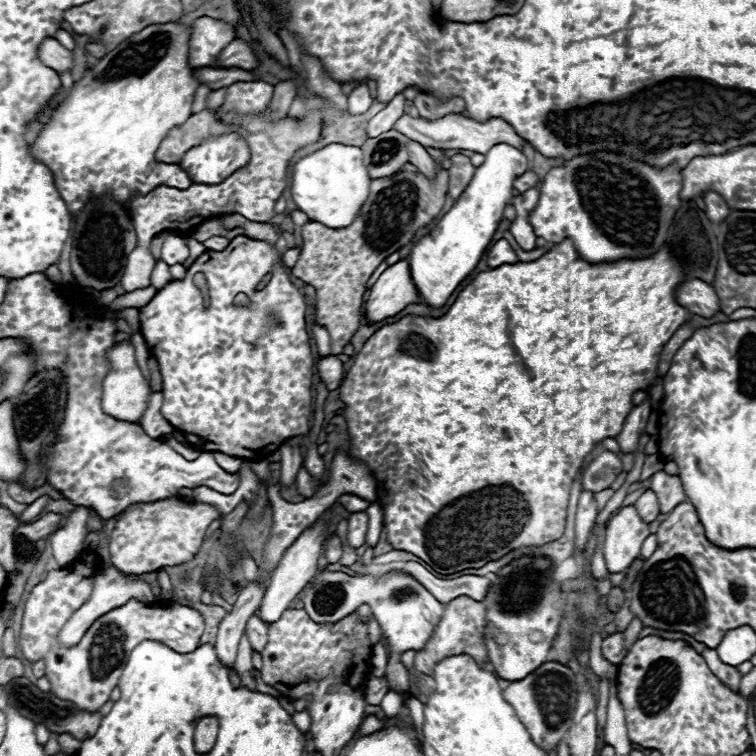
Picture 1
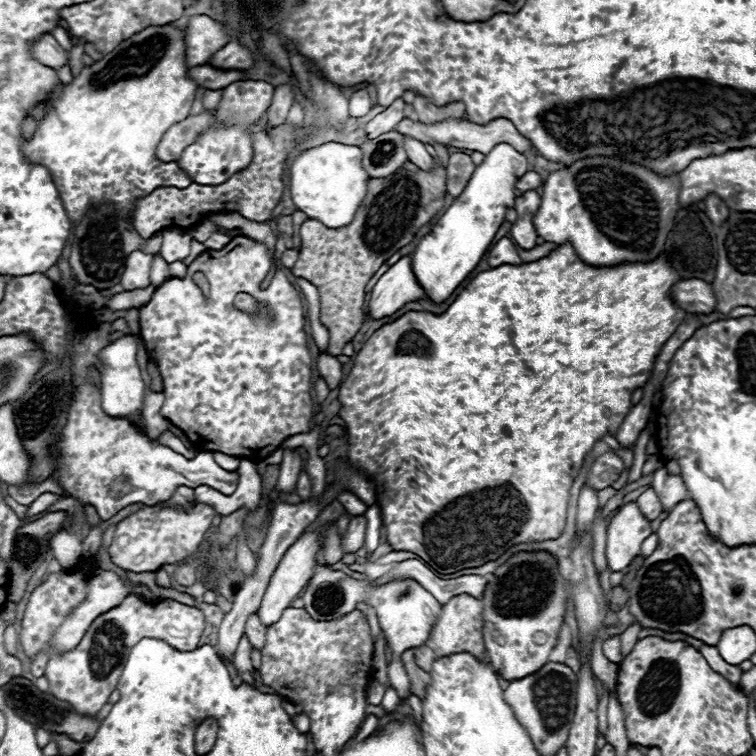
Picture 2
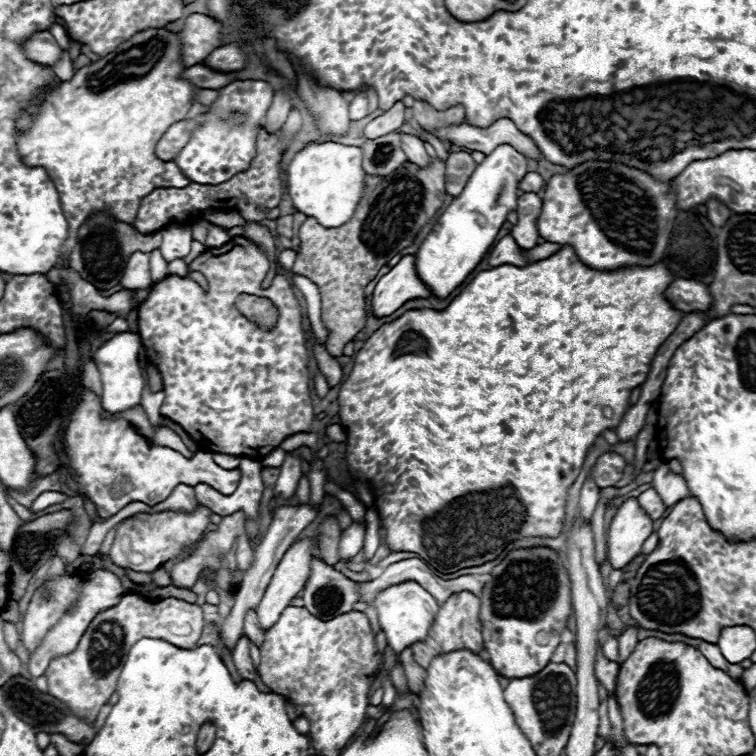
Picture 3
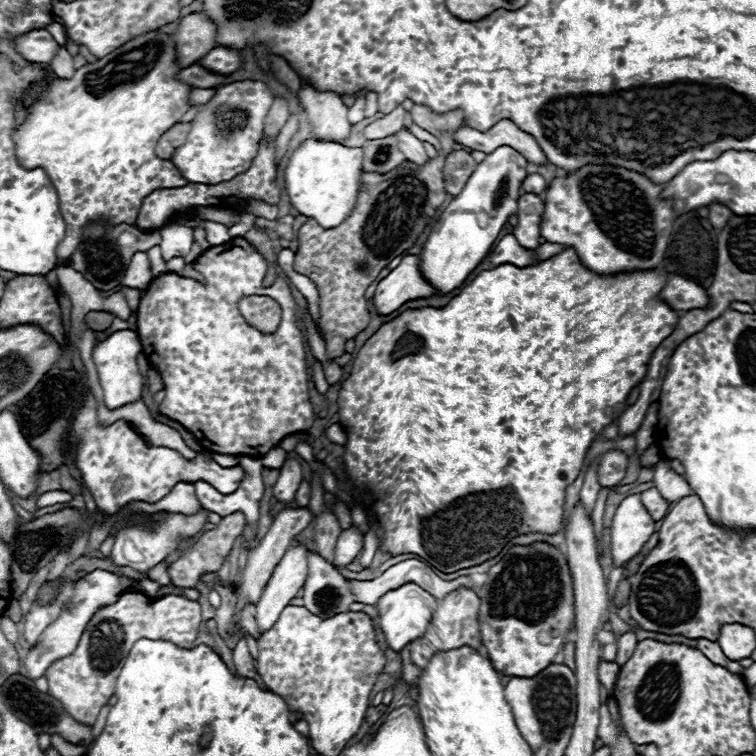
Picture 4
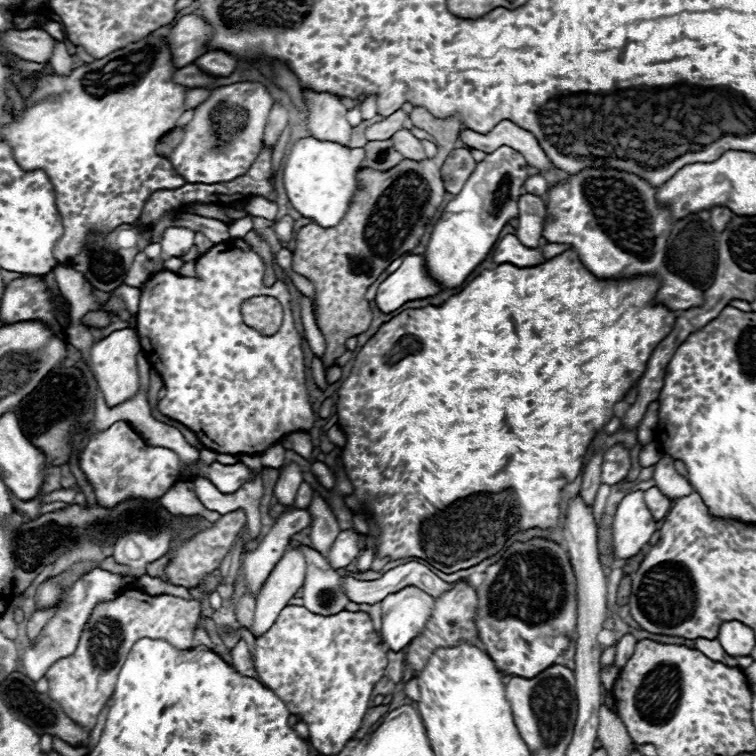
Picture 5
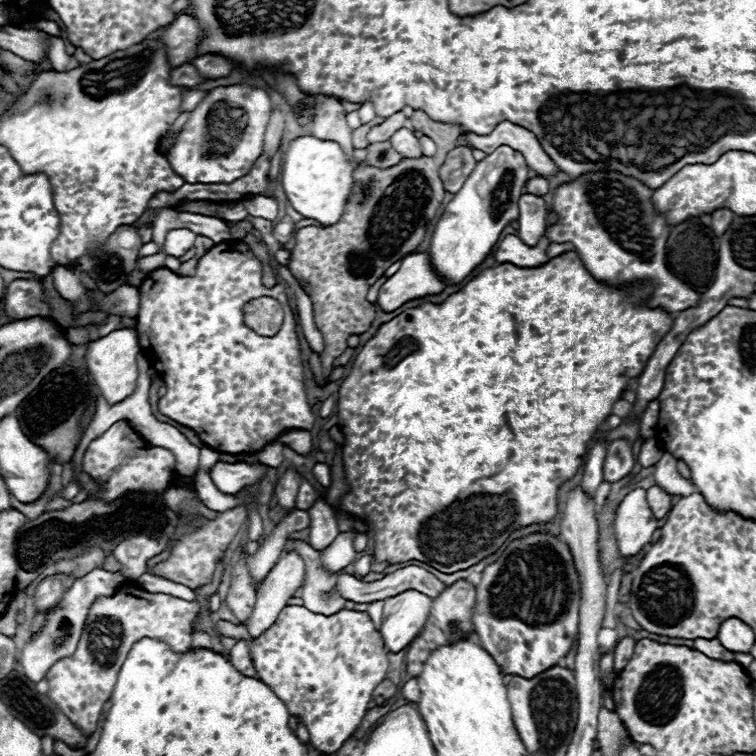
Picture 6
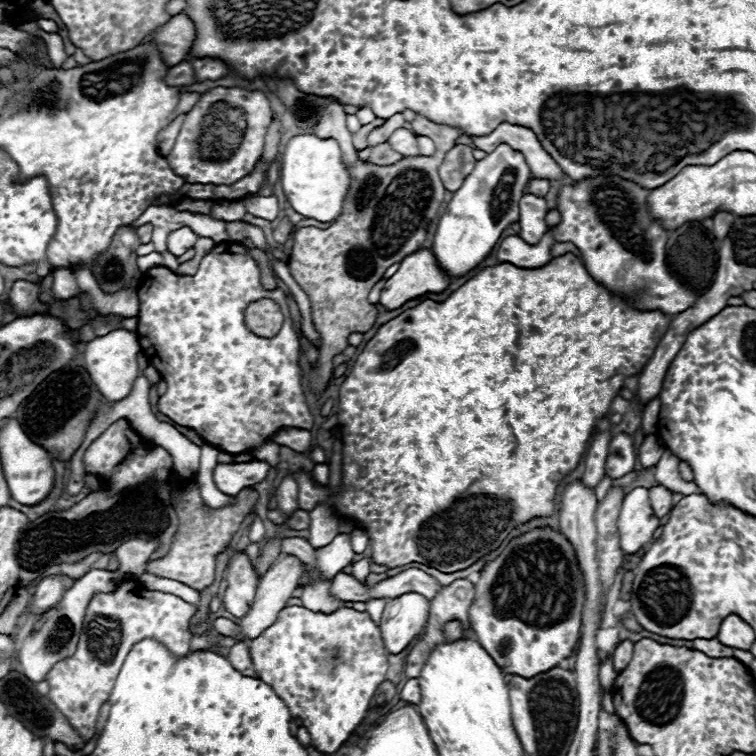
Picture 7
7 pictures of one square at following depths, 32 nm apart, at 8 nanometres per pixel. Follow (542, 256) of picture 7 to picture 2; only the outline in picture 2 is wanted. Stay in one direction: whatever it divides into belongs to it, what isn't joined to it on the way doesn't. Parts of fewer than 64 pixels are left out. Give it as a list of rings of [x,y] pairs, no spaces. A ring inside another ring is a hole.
[[[502,238],[490,248],[488,264],[492,268],[496,268],[496,266],[502,266],[502,264],[522,264],[522,260],[520,260],[514,244],[508,238]]]

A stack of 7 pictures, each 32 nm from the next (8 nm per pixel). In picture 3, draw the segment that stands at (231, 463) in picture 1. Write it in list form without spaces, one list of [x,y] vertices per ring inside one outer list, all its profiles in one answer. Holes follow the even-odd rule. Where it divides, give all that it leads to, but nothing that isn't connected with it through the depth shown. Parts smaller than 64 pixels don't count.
[[[214,454],[214,462],[218,466],[224,466],[226,470],[234,470],[240,464],[240,458],[232,458],[230,454]]]

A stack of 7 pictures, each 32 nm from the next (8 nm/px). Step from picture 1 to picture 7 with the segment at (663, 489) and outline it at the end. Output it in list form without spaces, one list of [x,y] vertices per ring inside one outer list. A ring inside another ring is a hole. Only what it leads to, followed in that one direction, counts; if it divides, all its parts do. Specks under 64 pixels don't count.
[[[664,450],[660,462],[654,466],[654,478],[660,486],[664,486],[666,490],[670,490],[672,494],[678,492],[682,496],[688,496],[692,492],[698,492],[698,488],[692,482],[682,480],[680,472],[678,472],[678,460],[670,450]]]

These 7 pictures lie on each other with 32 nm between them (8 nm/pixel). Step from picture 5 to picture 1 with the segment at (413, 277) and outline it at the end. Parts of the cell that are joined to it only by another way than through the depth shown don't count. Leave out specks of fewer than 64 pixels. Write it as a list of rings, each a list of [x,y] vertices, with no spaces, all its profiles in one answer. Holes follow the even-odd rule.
[[[400,260],[388,266],[364,302],[364,316],[368,322],[382,322],[384,318],[396,316],[408,304],[418,302],[418,292],[412,284],[408,260]]]

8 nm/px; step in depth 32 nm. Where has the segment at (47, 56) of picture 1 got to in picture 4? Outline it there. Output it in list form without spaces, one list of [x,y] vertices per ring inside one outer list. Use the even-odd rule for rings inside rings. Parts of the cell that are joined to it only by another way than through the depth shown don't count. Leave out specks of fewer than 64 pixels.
[[[34,30],[16,40],[16,50],[30,62],[50,64],[58,52],[56,40],[46,30]]]

